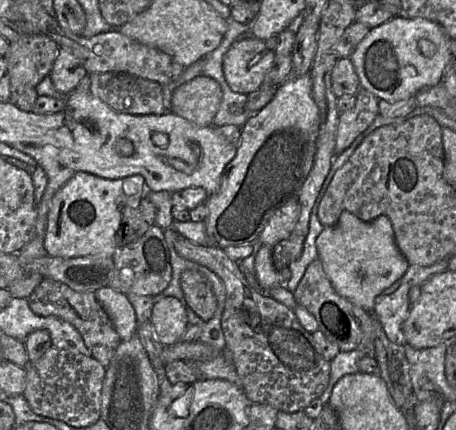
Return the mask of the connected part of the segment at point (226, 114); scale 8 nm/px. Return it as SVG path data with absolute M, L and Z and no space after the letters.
M226 81L219 84L222 98L211 126L235 125L242 128L247 120L253 116L245 108L247 94L233 92Z

